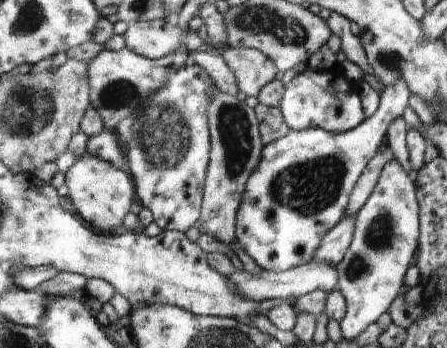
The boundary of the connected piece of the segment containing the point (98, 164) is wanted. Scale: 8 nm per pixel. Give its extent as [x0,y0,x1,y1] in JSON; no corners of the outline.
[66,154,137,234]

